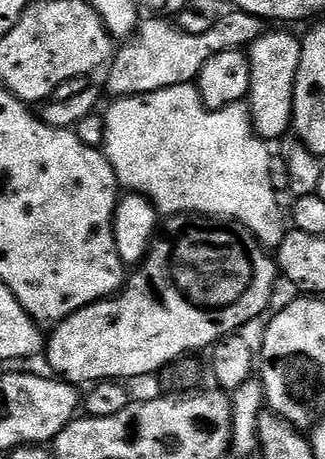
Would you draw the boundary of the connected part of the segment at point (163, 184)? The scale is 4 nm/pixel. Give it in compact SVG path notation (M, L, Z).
M191 83L188 85L177 85L176 87L164 87L160 91L152 91L145 93L139 97L119 97L113 102L114 106L110 110L105 110L106 118L106 143L104 152L106 158L110 160L112 171L116 175L119 186L123 190L129 191L131 194L142 194L145 198L149 198L151 205L157 209L157 212L162 215L201 215L204 217L213 217L215 219L225 219L233 221L246 227L247 230L257 240L262 247L268 251L275 250L281 243L286 234L286 227L280 215L278 207L278 194L272 187L270 181L270 159L272 151L267 142L253 130L253 125L250 122L250 110L245 104L239 103L229 105L223 109L209 110L202 106L202 100L198 94L197 84Z

